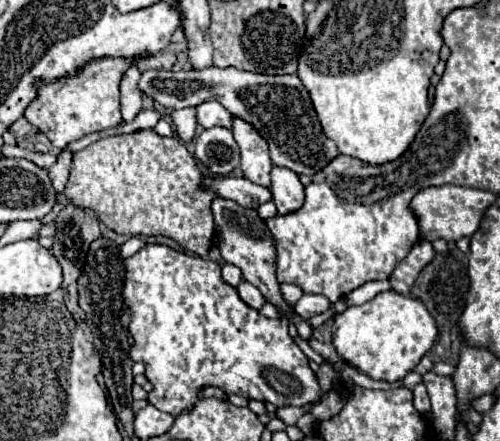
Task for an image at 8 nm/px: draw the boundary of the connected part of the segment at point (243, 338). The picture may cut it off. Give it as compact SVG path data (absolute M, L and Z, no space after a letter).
M146 245L124 263L126 285L122 295L126 305L132 309L132 323L128 331L134 337L130 357L146 365L144 375L154 385L148 401L154 407L176 417L178 413L190 409L194 401L198 401L196 391L204 385L214 385L226 393L236 393L246 399L270 401L274 407L304 407L322 399L320 385L308 365L308 357L288 335L290 321L286 317L268 319L248 307L238 297L238 291L222 281L218 263L204 261L200 257L188 257L166 245Z

